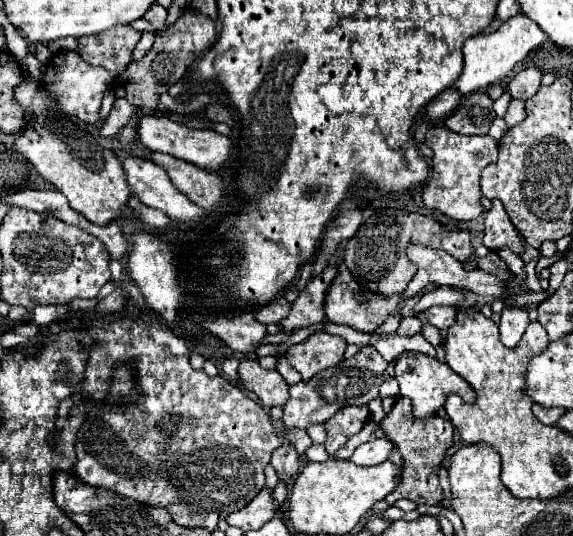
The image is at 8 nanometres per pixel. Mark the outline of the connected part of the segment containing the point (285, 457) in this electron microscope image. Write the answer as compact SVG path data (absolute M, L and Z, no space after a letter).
M286 443L280 449L276 449L272 453L270 465L276 469L280 481L286 481L286 483L292 481L296 477L296 473L300 471L300 459L298 459L298 453L296 453L294 445Z

